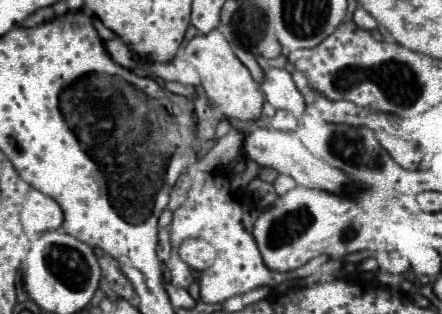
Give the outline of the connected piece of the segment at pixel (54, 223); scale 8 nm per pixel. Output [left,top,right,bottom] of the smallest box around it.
[20,191,64,233]

